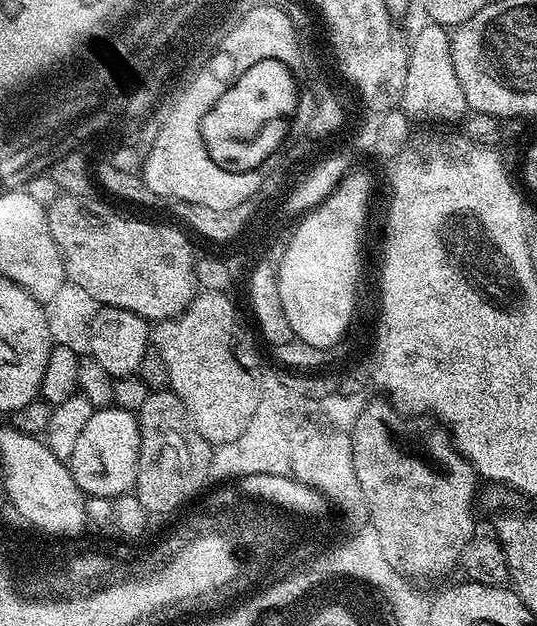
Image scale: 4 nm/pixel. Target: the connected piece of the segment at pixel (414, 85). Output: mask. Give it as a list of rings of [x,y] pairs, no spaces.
[[[435,23],[425,26],[410,41],[406,82],[398,102],[402,113],[409,120],[461,122],[468,111],[468,104],[454,70],[452,40],[449,30]]]

